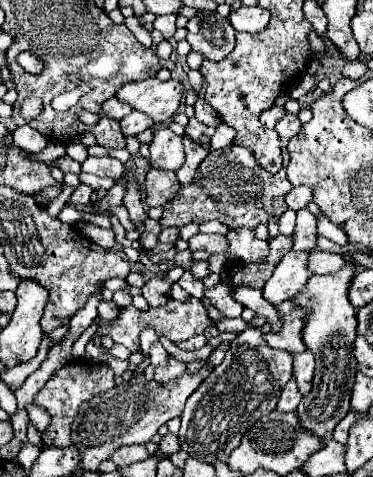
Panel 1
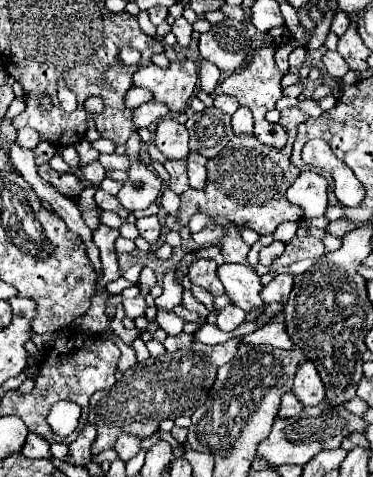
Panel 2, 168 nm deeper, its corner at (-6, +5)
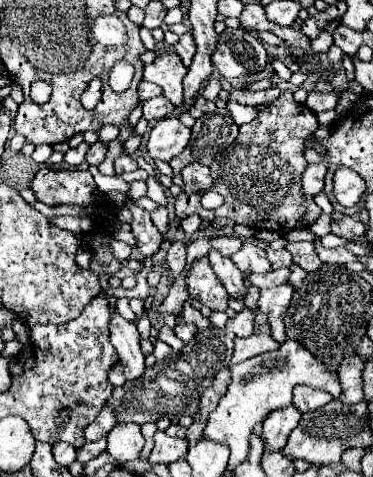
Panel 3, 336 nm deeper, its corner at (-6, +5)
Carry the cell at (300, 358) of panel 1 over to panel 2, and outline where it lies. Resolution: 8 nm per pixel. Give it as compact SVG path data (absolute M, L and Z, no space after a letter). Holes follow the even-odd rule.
M304 360L294 376L294 388L292 392L296 394L296 398L300 398L300 402L304 406L316 406L322 402L324 398L324 390L322 390L322 380L316 372L316 366L312 360Z

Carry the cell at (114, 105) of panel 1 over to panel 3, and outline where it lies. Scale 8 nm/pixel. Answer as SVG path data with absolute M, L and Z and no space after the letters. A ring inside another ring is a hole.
M140 82L138 86L138 96L140 100L148 100L148 98L154 98L154 96L160 96L162 94L162 88L158 84L152 84L152 82Z

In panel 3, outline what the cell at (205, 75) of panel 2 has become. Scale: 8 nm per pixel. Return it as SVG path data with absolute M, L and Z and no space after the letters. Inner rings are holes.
M210 78L210 82L206 82L206 86L204 86L204 90L202 90L202 96L204 96L206 100L216 102L216 100L218 100L218 92L220 92L220 82L218 82L216 78Z

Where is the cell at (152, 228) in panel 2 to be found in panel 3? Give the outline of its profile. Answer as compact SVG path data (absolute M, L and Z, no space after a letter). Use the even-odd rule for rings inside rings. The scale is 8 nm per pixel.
M126 202L126 208L132 212L132 234L138 240L138 252L144 258L150 258L152 254L156 254L160 250L162 244L162 234L158 232L158 228L152 224L150 214L146 210L142 210L140 206L136 206L134 202Z

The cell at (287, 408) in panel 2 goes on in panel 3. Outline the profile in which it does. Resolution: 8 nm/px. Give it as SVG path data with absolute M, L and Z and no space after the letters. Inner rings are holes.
M280 408L268 414L268 418L262 424L262 440L264 440L264 452L276 452L286 446L288 434L298 426L302 414L294 408Z

